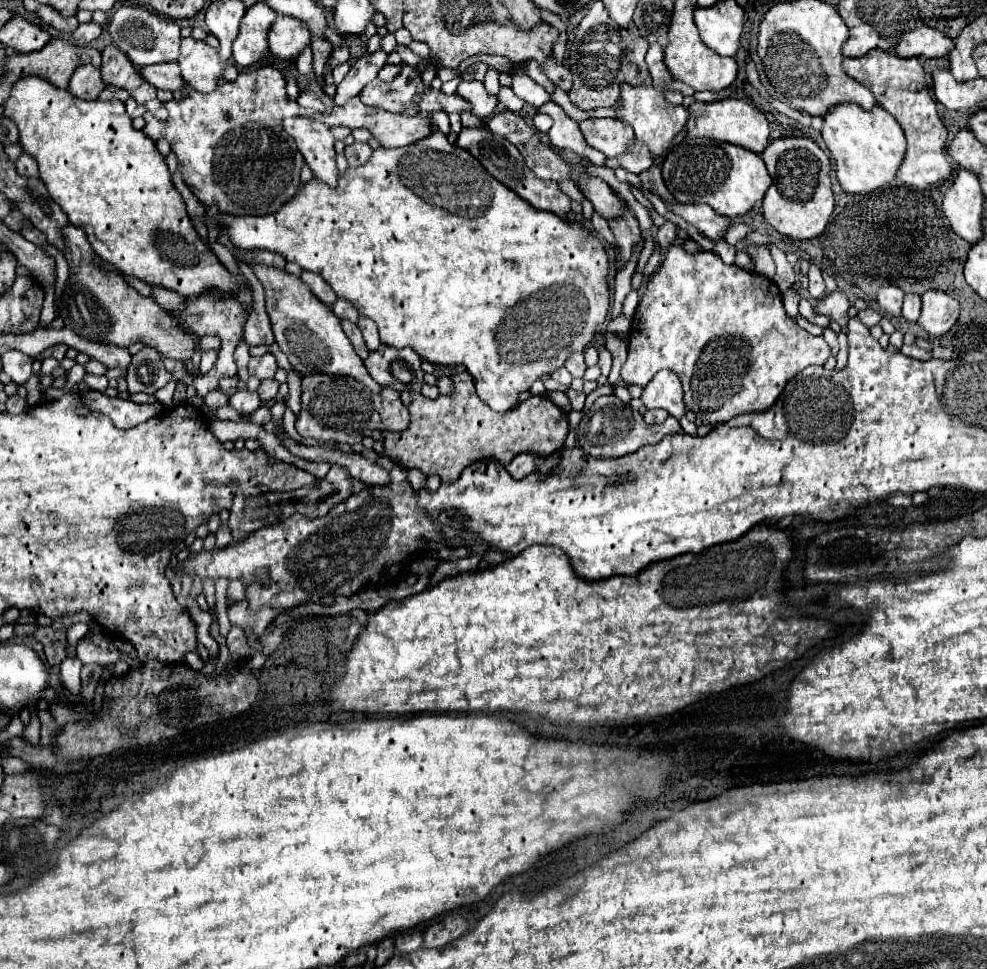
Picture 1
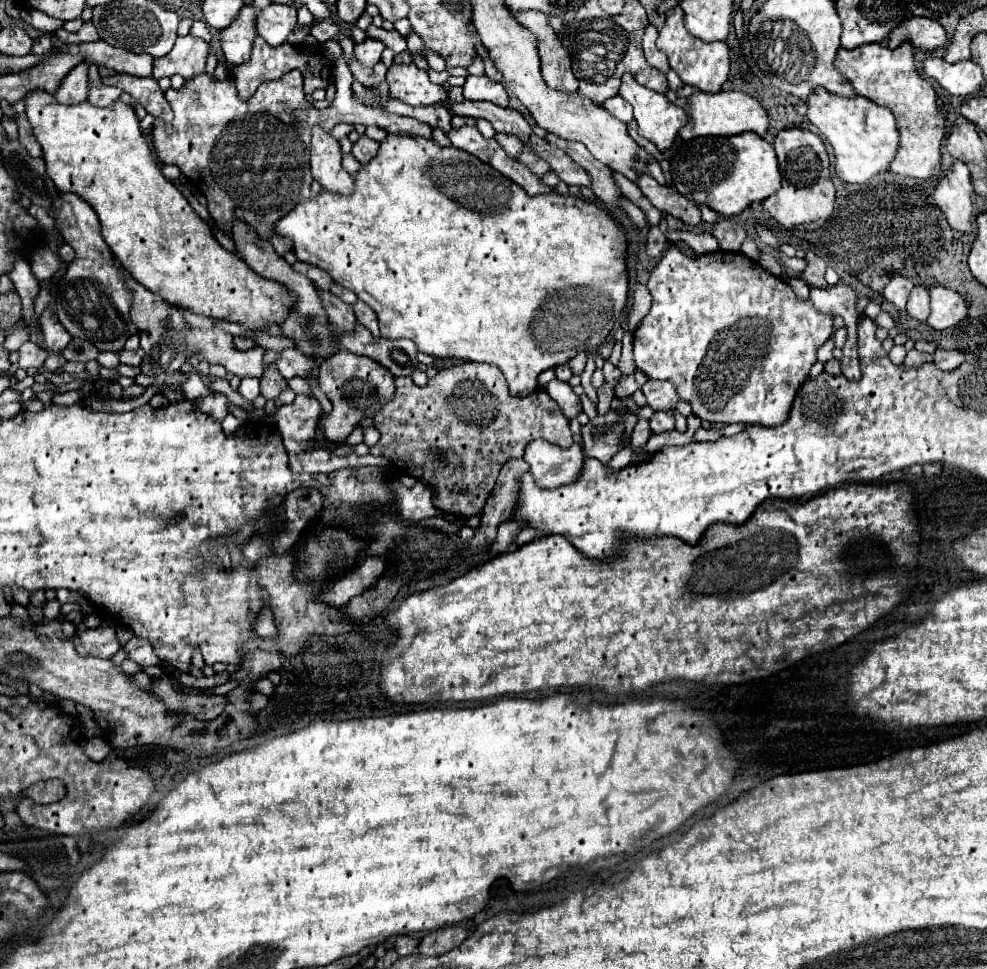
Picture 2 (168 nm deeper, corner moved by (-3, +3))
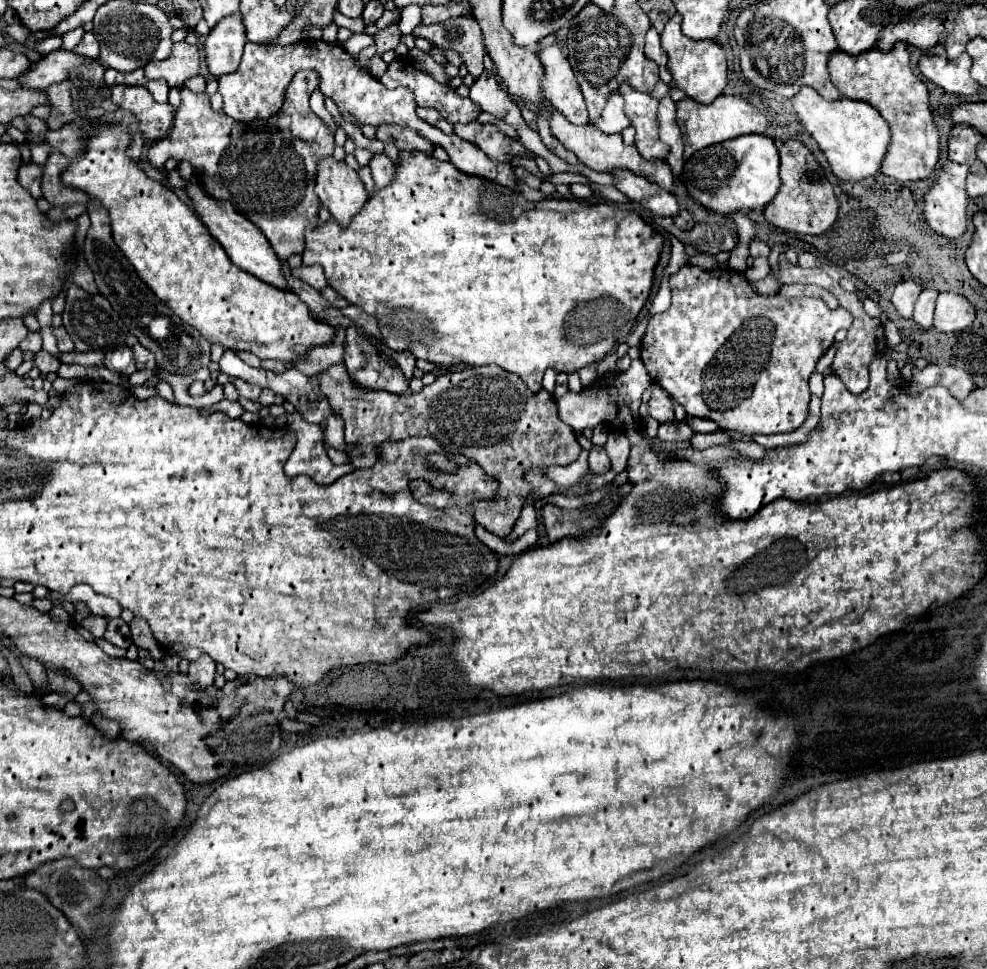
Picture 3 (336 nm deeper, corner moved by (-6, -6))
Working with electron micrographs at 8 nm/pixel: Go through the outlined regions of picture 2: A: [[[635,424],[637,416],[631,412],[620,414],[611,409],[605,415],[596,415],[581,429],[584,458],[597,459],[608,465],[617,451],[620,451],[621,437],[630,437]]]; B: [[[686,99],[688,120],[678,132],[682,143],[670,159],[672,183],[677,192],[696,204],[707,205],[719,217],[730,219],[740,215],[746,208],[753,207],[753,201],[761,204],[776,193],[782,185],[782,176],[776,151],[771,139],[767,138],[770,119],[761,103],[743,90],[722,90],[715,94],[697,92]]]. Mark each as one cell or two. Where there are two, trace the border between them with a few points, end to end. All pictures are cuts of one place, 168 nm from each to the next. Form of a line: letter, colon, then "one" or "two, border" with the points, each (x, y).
A: one
B: two, border (766, 138), (755, 132), (746, 131), (732, 135), (696, 136), (682, 142)

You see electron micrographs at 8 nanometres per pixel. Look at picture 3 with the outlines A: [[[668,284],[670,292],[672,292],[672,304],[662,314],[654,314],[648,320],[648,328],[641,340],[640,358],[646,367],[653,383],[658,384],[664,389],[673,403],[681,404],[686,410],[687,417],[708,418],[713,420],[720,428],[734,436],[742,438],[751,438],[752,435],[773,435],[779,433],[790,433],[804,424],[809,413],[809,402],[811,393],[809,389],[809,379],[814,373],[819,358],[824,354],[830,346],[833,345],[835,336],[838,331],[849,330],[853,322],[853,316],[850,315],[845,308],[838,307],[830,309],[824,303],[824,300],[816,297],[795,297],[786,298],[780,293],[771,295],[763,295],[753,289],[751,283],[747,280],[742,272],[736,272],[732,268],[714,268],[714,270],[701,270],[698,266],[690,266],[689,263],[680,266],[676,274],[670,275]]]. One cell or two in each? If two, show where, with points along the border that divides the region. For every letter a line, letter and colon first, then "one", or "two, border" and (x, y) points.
A: one

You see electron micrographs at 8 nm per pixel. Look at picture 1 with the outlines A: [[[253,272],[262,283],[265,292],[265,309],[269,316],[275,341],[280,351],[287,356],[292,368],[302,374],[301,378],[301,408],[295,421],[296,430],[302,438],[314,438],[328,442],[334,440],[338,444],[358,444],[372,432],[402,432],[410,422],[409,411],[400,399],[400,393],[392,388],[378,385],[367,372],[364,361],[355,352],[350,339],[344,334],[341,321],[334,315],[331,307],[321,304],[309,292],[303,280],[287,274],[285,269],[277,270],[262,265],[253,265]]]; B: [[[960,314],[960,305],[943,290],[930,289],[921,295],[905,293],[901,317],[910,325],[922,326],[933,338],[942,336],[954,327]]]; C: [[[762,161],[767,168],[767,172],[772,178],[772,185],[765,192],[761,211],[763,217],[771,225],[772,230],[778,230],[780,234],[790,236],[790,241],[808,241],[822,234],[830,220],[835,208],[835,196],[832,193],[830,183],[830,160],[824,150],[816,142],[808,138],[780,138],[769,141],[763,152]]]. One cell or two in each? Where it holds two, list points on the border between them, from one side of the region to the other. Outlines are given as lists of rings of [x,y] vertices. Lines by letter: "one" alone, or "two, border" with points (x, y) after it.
A: two, border (303, 376), (314, 372), (348, 375), (375, 394), (382, 387)
B: two, border (921, 295), (920, 312), (916, 324)
C: one

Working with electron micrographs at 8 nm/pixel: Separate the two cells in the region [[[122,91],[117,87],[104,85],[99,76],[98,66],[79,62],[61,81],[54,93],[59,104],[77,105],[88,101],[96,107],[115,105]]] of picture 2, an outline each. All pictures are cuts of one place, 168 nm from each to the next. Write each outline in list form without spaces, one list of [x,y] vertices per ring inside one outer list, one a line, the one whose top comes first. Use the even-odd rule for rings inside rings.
[[[79,62],[61,81],[61,86],[54,93],[54,99],[59,104],[77,105],[87,101],[89,83],[89,64]]]
[[[92,64],[88,68],[89,91],[87,101],[96,107],[115,105],[122,91],[117,87],[104,85],[99,76],[98,66]]]

